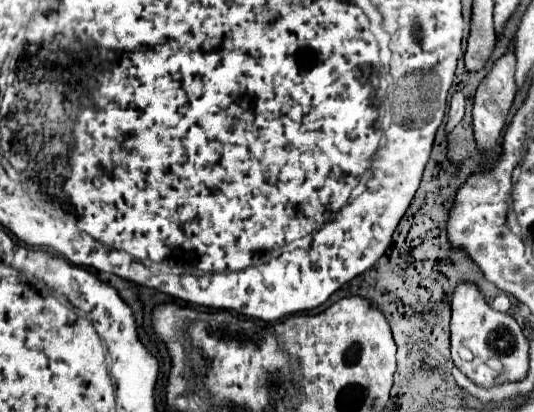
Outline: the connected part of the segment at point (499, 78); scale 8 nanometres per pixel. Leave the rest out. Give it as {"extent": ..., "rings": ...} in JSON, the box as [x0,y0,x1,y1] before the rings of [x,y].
{"extent":[473,50,515,152],"rings":[[[509,50],[503,58],[495,62],[491,72],[485,76],[485,80],[477,88],[475,106],[473,106],[473,126],[475,126],[475,142],[481,152],[489,152],[503,132],[505,120],[509,116],[509,108],[513,104],[513,96],[515,96],[513,74],[515,74],[515,54],[513,50]]]}

